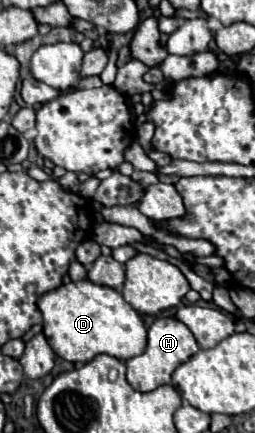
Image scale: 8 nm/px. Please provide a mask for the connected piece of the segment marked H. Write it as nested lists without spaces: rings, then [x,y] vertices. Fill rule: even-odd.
[[[160,317],[148,329],[148,347],[146,347],[146,351],[142,355],[126,361],[128,383],[140,393],[148,393],[148,391],[154,391],[160,385],[168,385],[174,369],[178,365],[186,363],[186,359],[190,359],[198,349],[200,347],[196,343],[192,331],[184,323],[180,323],[178,319],[172,319],[172,317],[170,319]]]

